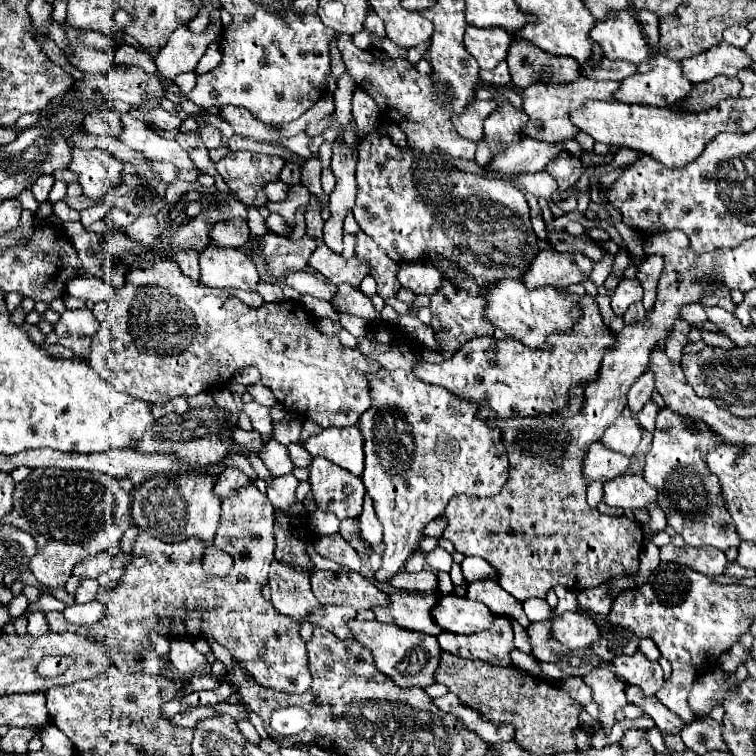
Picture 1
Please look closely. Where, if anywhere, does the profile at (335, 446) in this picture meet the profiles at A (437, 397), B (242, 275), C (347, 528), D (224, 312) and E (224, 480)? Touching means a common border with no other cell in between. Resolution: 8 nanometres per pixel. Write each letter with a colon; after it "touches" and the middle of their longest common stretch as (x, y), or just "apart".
A: touches (363, 448)
B: apart
C: apart
D: touches (339, 426)
E: apart

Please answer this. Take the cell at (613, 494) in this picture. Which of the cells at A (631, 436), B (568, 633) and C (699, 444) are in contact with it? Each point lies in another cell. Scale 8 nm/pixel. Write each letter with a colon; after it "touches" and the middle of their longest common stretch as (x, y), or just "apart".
A: apart
B: apart
C: touches (652, 486)

